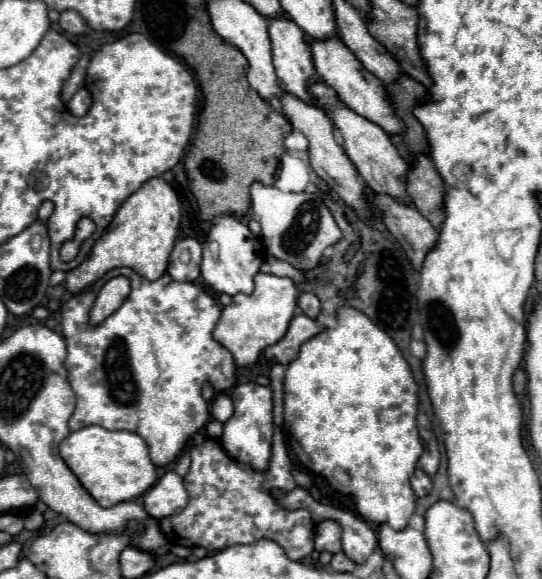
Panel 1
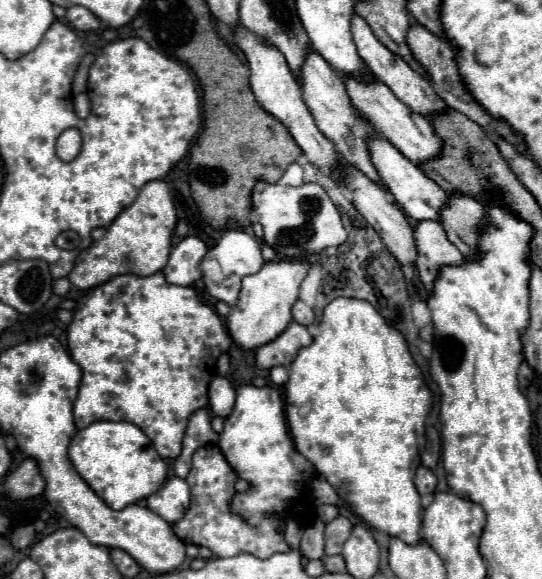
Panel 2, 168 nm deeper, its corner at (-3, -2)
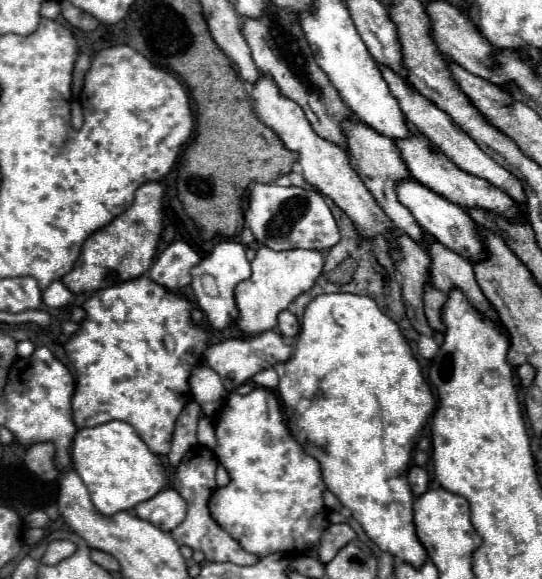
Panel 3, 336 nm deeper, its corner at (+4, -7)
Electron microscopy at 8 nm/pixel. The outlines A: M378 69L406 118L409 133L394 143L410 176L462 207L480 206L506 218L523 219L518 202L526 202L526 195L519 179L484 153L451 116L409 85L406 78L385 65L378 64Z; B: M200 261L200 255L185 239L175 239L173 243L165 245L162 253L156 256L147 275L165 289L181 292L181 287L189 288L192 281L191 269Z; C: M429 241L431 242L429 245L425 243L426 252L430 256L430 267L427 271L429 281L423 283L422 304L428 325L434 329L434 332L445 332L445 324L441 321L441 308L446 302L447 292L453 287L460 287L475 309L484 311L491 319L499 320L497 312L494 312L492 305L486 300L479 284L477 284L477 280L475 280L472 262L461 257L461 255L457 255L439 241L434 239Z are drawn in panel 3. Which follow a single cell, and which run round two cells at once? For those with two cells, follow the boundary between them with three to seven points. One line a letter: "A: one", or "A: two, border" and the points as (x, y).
A: two, border (406, 121), (410, 121), (460, 168), (476, 176), (486, 178), (517, 202)
B: one
C: one

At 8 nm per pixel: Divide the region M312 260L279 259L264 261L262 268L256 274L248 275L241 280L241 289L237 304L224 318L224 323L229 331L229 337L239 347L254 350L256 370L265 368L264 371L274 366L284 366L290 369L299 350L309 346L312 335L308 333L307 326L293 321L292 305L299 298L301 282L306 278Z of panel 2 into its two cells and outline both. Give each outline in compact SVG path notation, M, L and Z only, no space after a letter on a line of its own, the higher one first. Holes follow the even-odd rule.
M279 259L264 261L262 268L256 274L248 275L241 280L241 289L237 304L224 318L224 323L229 331L229 337L239 347L248 351L267 344L284 332L285 328L293 321L292 305L299 298L301 282L306 278L312 260Z
M291 321L278 337L254 349L256 370L260 371L260 368L265 368L264 371L267 371L274 366L284 366L290 369L299 350L309 346L312 339L307 326Z

